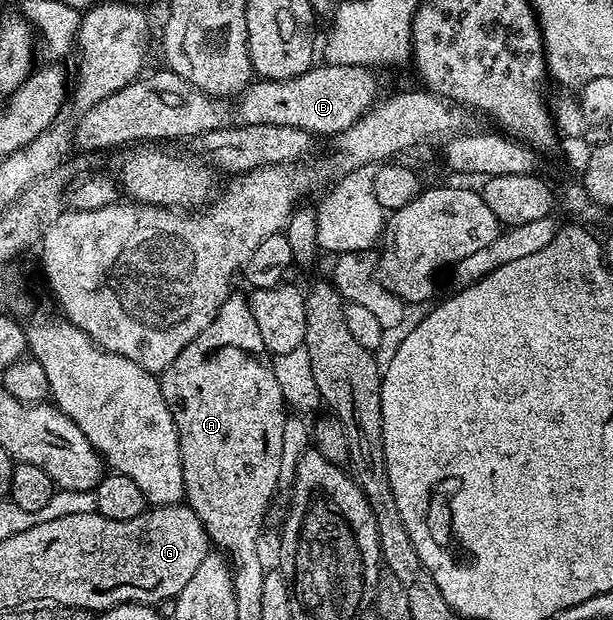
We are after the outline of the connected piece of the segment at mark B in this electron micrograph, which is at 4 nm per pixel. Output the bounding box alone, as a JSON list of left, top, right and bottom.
[237,64,379,136]

